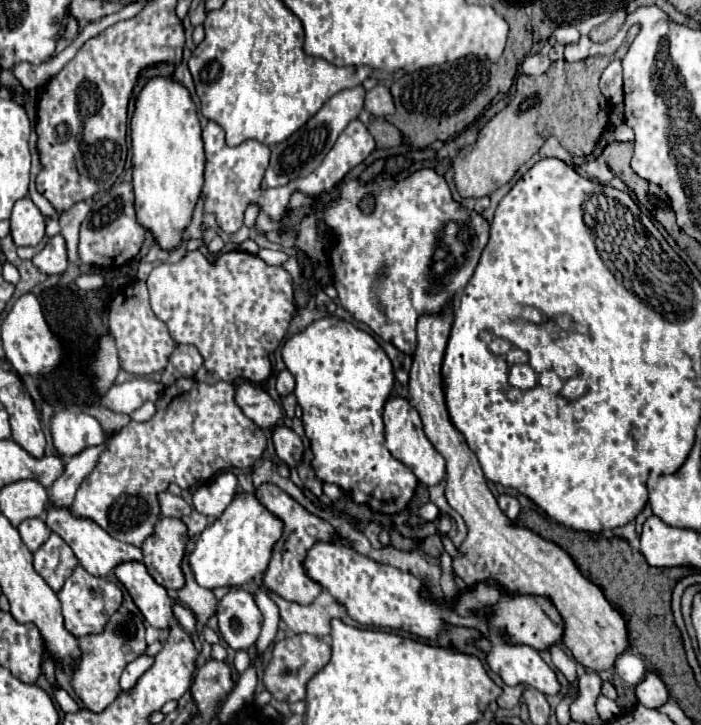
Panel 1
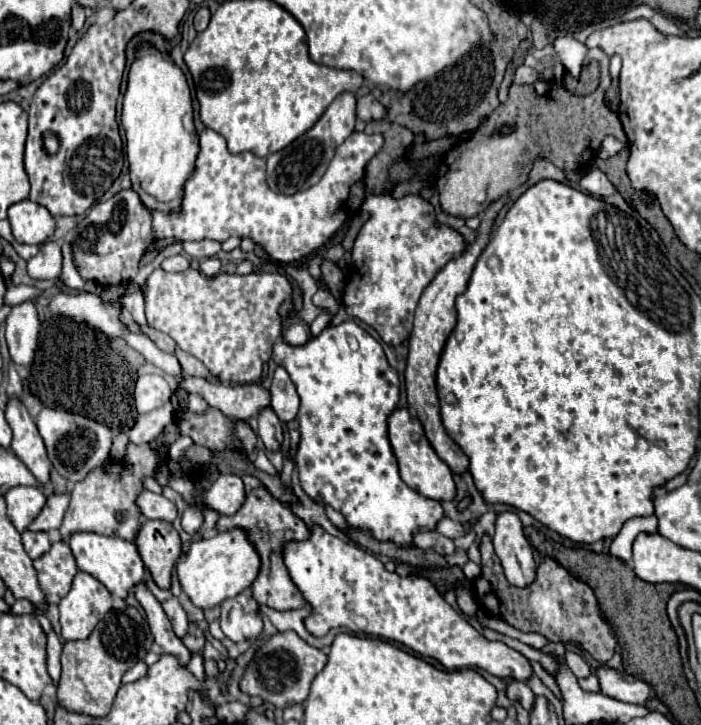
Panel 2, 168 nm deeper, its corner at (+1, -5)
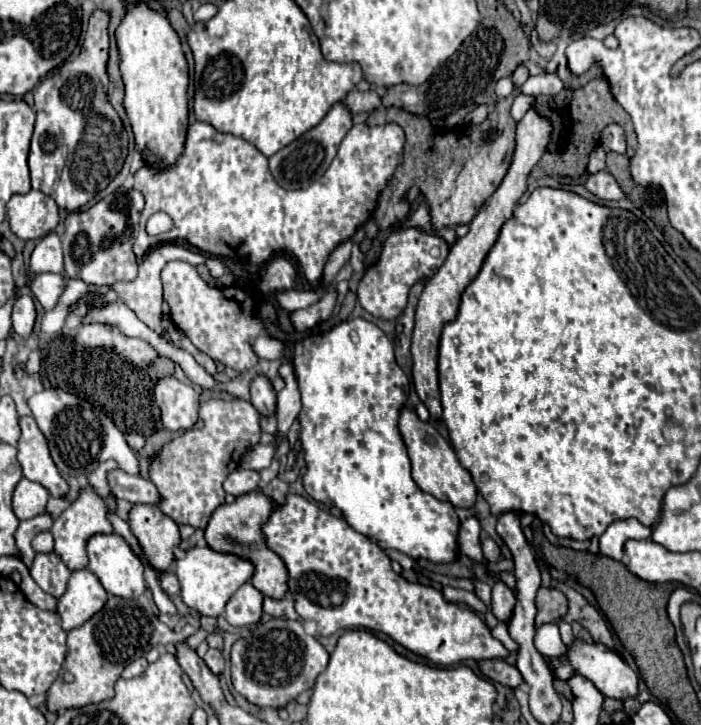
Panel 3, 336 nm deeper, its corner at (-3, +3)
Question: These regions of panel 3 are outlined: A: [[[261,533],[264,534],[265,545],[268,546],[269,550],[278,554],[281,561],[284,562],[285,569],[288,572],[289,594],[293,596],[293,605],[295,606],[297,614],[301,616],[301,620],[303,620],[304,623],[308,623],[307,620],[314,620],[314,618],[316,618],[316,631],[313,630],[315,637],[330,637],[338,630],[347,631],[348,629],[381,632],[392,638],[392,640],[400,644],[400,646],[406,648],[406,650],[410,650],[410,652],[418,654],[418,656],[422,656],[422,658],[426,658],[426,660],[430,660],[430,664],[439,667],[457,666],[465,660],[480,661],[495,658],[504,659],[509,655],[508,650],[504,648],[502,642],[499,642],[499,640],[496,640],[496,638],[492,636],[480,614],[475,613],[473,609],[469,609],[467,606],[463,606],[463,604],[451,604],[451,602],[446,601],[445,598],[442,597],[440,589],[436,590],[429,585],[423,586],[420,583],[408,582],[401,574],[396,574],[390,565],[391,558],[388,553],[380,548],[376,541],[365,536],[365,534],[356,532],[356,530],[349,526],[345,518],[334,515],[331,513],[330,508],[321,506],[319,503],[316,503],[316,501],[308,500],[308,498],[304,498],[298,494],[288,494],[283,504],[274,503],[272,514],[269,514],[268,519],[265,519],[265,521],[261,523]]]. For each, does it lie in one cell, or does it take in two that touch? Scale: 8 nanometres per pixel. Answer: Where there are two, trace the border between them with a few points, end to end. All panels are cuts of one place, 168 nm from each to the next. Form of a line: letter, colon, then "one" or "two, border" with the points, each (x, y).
A: one

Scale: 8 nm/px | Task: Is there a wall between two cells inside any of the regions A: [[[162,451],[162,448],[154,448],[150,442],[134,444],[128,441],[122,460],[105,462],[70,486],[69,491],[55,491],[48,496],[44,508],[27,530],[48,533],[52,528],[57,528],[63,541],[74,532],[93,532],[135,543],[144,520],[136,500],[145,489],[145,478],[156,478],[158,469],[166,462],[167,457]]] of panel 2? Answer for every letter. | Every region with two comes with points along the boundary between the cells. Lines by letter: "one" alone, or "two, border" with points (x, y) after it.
A: two, border (70, 490), (69, 503), (59, 529)

